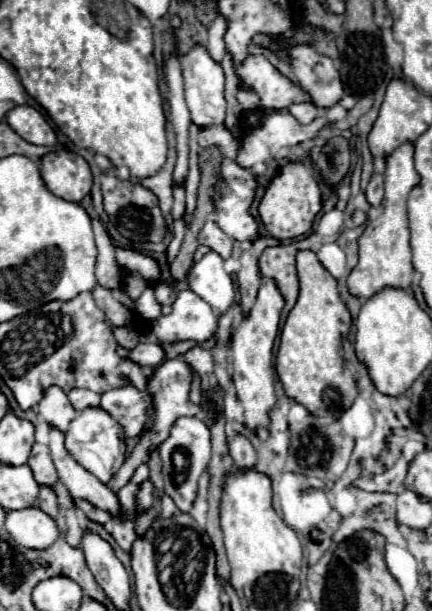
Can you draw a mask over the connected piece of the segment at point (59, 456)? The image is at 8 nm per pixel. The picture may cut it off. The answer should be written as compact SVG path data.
M50 427L50 453L58 469L58 481L64 483L74 499L86 499L92 505L118 513L118 495L112 493L104 483L100 483L92 473L88 473L64 447L64 433Z

